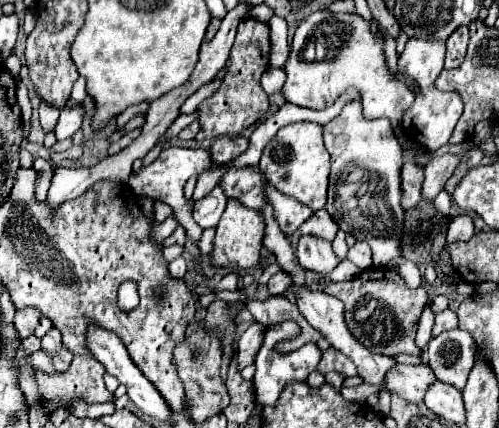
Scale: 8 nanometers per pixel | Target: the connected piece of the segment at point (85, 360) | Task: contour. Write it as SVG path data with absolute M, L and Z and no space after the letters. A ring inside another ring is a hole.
M74 355L72 365L66 373L46 375L42 371L36 371L36 379L44 399L62 397L64 401L68 401L78 395L88 403L104 403L114 401L114 395L104 387L104 373L104 367L90 355Z

